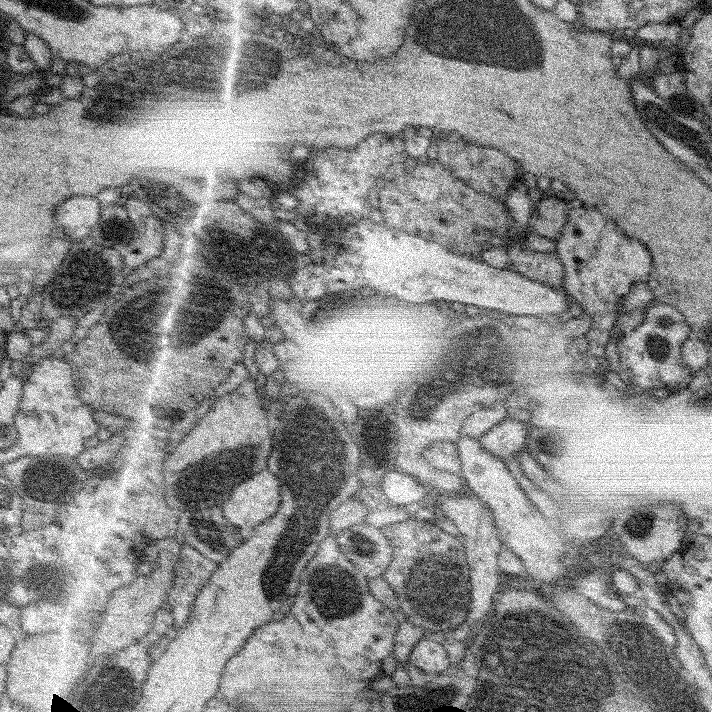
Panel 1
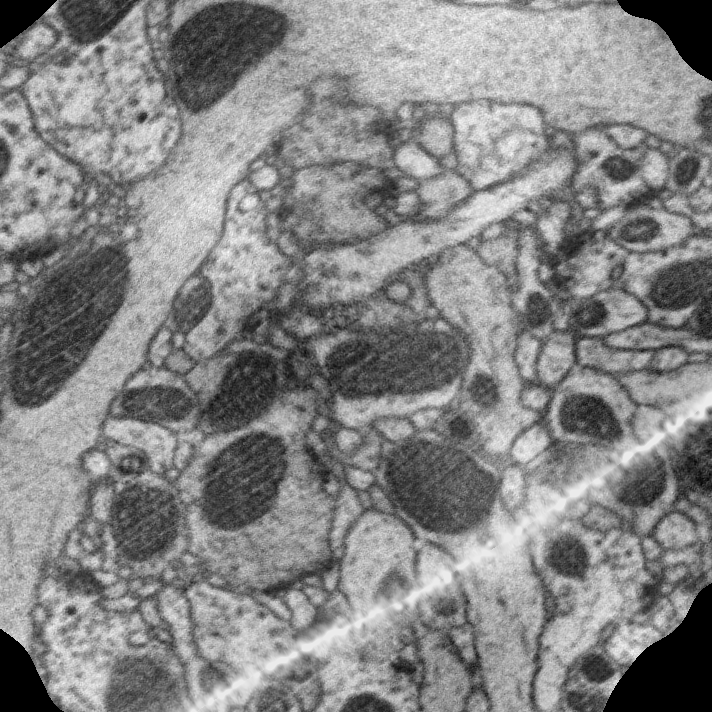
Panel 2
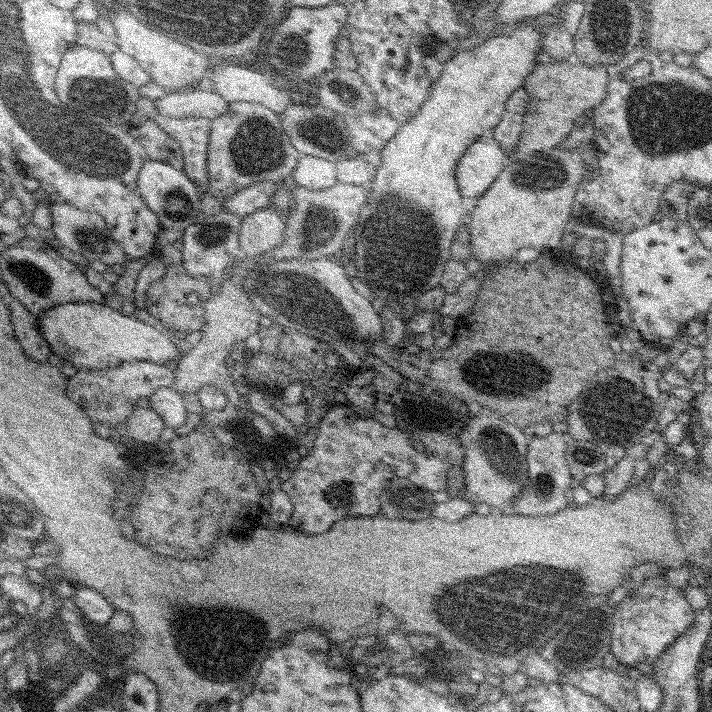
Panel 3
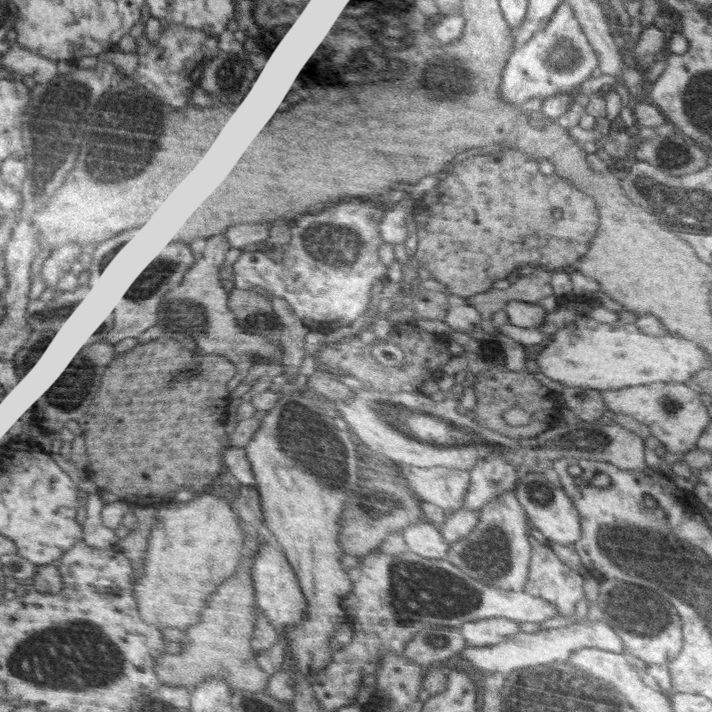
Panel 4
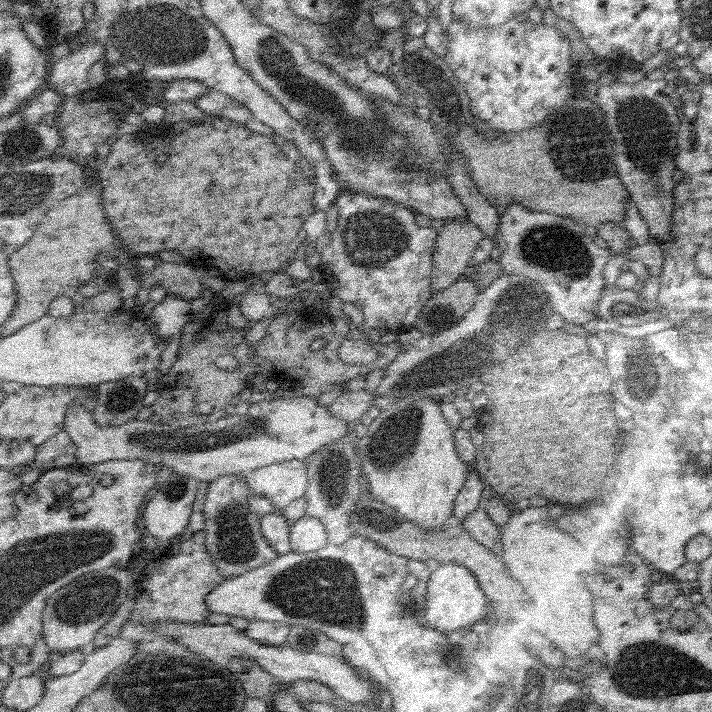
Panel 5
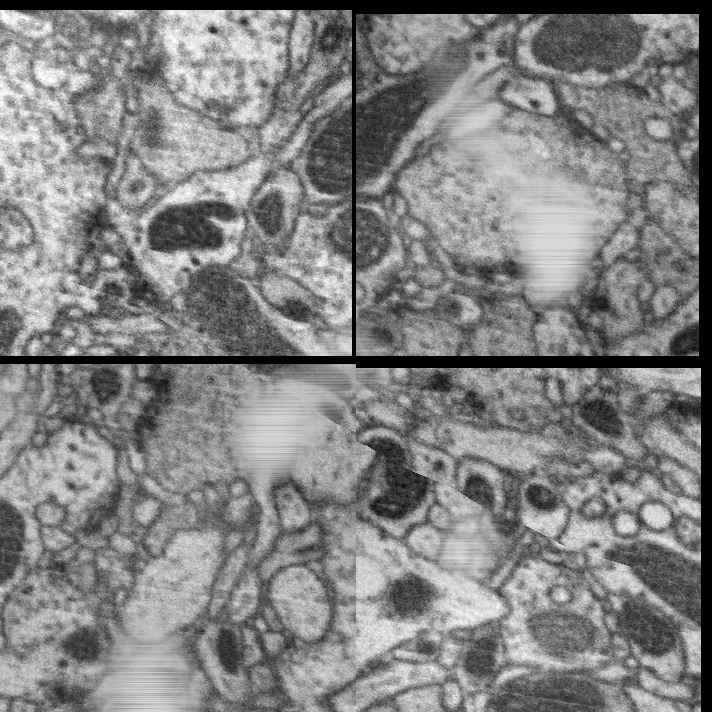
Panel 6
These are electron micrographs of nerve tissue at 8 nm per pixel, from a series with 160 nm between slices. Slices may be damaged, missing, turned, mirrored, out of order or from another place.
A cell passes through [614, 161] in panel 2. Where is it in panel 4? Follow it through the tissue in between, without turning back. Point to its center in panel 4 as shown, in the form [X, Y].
[674, 412]

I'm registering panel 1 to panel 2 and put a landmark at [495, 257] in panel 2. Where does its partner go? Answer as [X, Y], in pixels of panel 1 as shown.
[518, 339]

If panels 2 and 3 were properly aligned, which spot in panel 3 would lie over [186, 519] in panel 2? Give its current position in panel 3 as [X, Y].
[590, 388]

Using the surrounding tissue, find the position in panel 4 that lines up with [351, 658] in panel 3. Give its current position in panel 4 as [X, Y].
[252, 60]

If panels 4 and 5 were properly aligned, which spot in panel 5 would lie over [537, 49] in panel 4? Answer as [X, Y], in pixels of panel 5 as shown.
[191, 33]

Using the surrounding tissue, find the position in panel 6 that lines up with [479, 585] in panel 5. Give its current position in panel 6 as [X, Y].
[266, 580]

